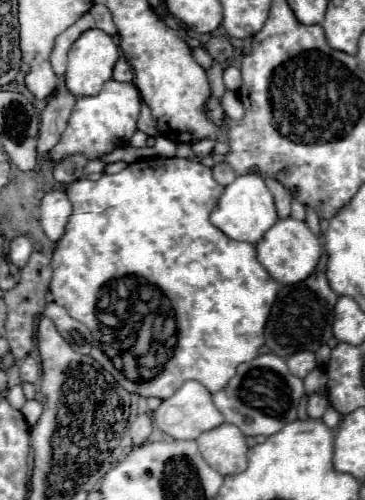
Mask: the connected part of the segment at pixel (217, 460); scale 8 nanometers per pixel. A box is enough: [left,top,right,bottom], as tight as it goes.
[197,423,247,475]

